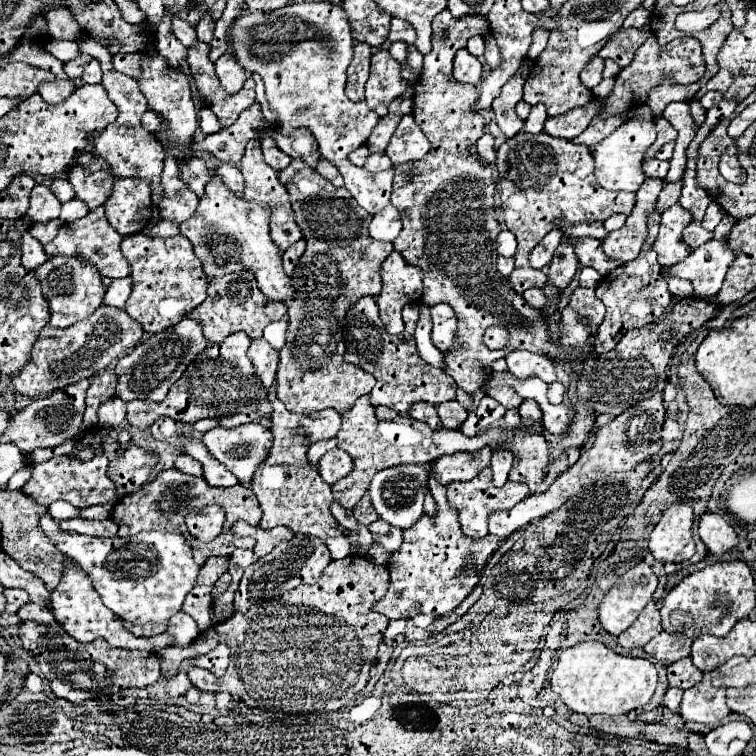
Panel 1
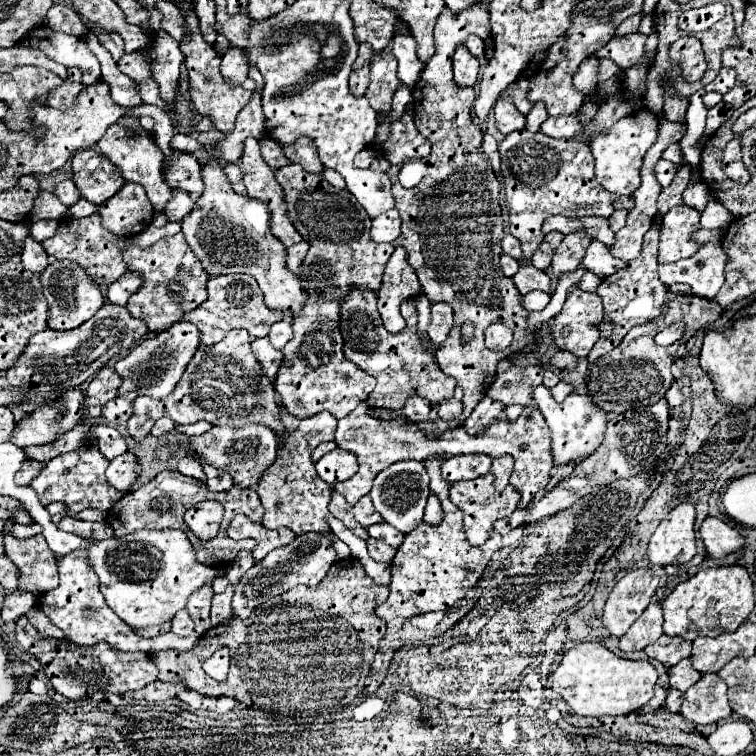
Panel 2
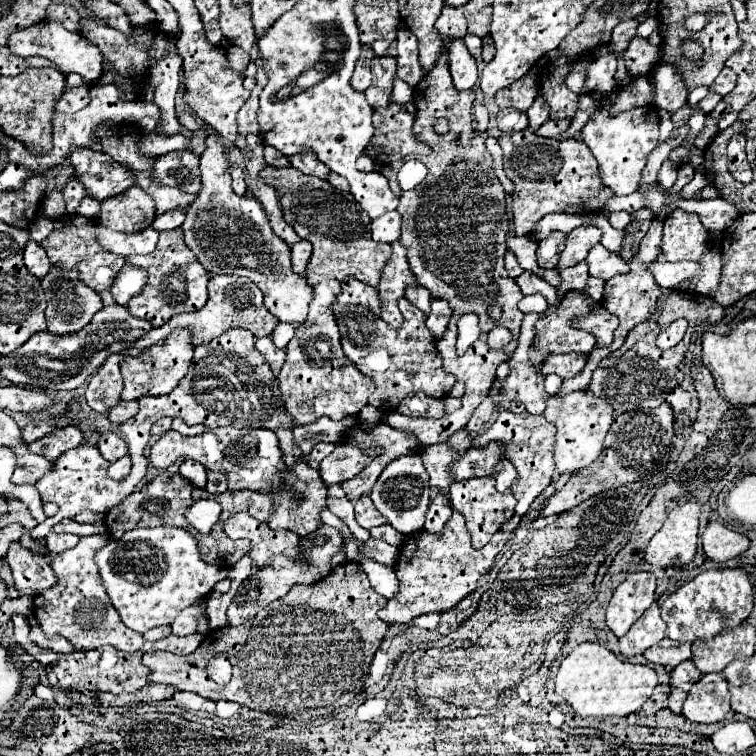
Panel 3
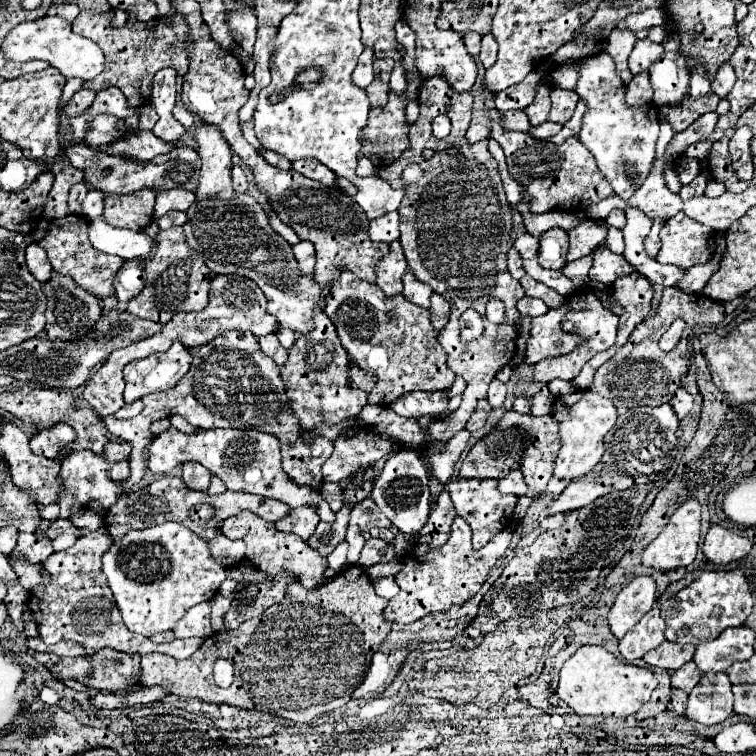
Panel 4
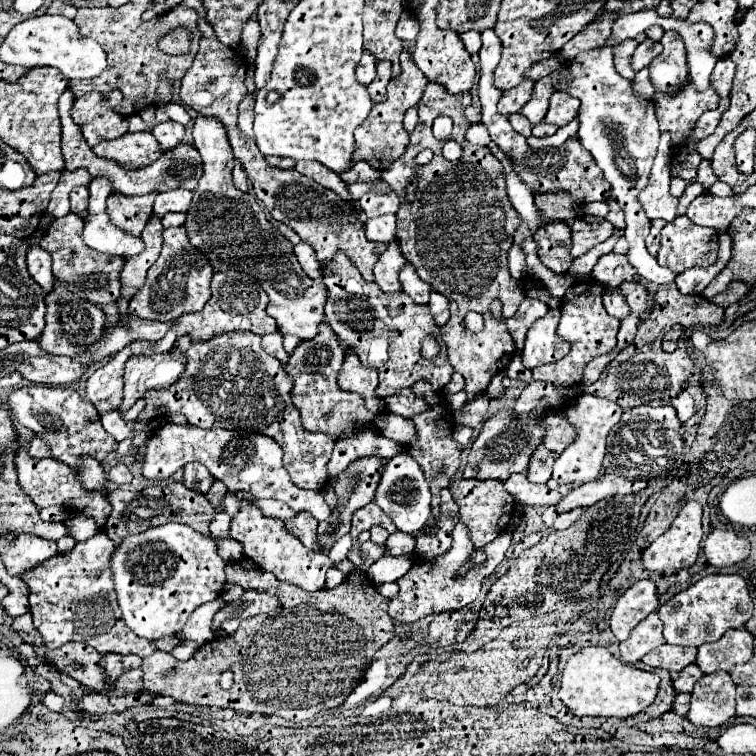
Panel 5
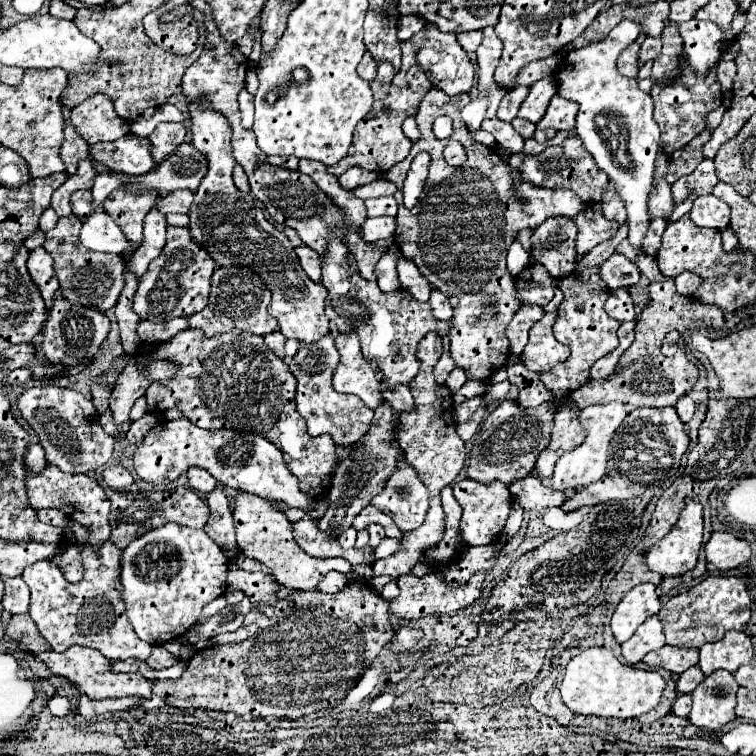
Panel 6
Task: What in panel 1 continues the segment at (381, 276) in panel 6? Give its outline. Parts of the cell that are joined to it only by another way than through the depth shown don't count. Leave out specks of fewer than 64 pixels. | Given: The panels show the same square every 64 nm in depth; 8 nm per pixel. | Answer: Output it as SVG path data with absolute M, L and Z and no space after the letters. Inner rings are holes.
M392 252L384 260L380 276L382 292L376 296L380 318L388 334L400 334L404 330L402 308L406 304L416 304L422 300L424 272L422 268L408 264L398 252Z

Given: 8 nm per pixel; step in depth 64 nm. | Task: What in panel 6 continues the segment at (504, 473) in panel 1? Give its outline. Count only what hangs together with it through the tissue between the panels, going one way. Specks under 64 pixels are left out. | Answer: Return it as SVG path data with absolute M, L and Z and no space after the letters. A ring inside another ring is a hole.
M526 476L522 480L516 480L508 488L514 502L518 502L526 510L542 510L550 506L560 506L566 498L564 492L544 486L536 476Z

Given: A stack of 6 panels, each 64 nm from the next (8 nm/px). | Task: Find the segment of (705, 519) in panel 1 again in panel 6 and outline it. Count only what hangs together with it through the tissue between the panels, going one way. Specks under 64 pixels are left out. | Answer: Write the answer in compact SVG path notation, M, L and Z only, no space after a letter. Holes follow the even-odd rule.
M714 532L706 542L706 560L718 570L730 570L750 558L750 544L730 532Z

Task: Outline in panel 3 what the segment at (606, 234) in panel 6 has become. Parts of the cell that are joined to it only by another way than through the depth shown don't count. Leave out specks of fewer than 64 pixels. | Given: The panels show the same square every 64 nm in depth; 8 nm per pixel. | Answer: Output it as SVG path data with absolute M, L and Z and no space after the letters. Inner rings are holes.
M580 226L576 230L572 230L568 236L566 236L566 244L564 244L564 250L560 254L560 260L558 260L558 270L564 270L564 268L570 268L578 262L582 262L592 244L598 244L600 242L600 230L598 228L592 228L592 226Z

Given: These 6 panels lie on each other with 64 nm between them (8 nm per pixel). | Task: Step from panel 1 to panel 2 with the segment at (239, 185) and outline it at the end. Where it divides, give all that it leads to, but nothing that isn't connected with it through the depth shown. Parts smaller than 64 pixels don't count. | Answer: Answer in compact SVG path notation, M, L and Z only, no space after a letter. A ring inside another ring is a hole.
M224 164L222 170L228 176L228 182L230 182L232 190L238 192L238 194L244 194L246 188L244 188L244 182L242 182L242 170L240 170L240 166L238 164Z

